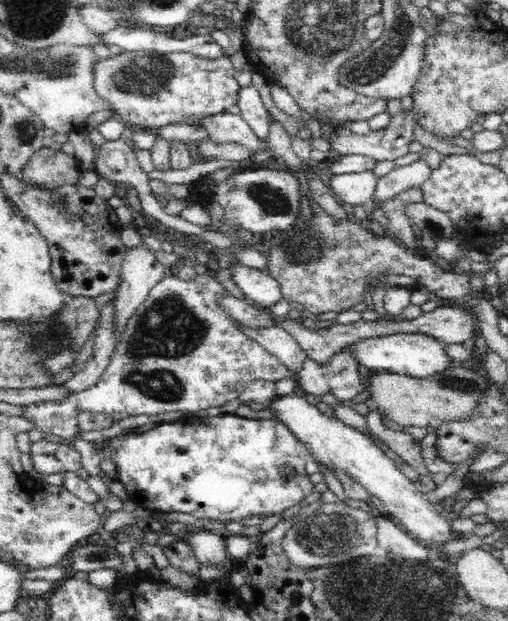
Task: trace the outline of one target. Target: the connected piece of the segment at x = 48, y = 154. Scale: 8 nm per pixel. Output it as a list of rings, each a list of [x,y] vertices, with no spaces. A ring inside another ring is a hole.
[[[42,148],[28,159],[20,172],[21,180],[36,188],[52,190],[62,184],[78,184],[80,161],[61,150]]]

